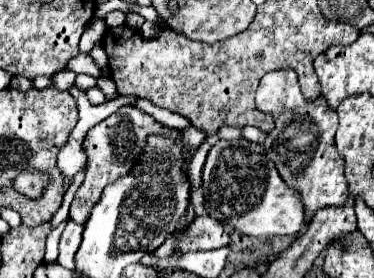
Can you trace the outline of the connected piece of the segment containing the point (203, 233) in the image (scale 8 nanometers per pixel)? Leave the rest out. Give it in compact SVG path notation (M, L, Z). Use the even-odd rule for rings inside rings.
M196 217L184 233L176 235L174 239L168 237L152 255L156 259L170 257L174 251L190 253L190 251L210 251L210 249L220 249L230 243L230 235L226 233L224 225L216 221L214 217Z

